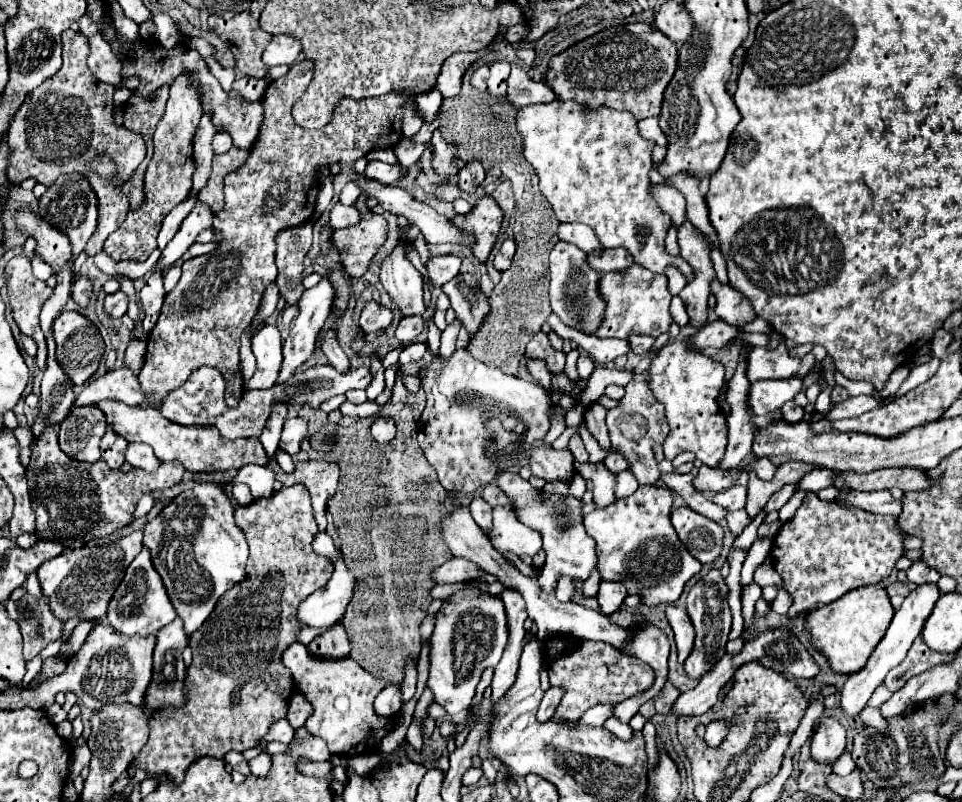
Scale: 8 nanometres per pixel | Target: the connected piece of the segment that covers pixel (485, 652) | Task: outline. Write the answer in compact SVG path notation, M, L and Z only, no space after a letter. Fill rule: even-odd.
M471 583L445 601L437 613L437 625L431 635L431 669L427 687L435 693L435 701L447 714L469 709L483 669L499 663L507 637L507 615L499 597L483 595Z

